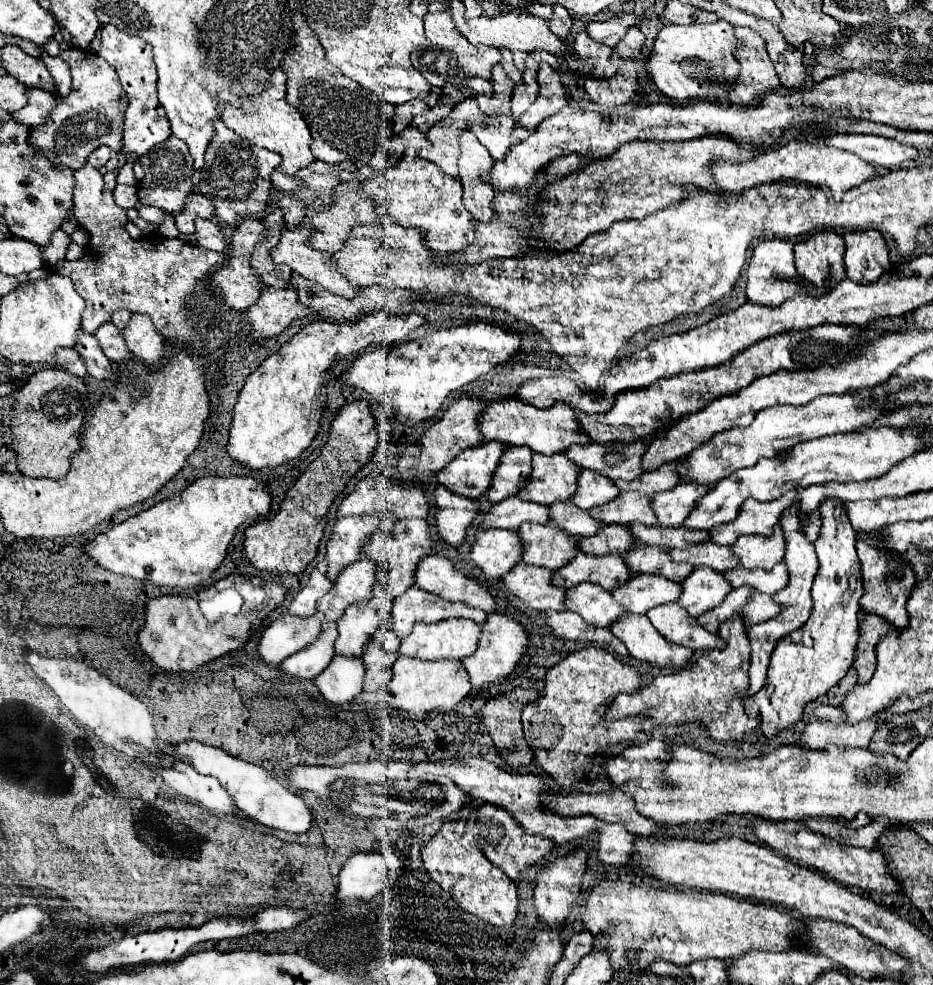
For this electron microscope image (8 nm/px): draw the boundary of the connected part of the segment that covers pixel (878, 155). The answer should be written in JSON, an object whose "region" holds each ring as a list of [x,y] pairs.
{"region":[[[835,134],[832,137],[826,137],[827,145],[837,147],[839,149],[847,149],[847,151],[855,151],[855,155],[859,155],[861,159],[871,161],[873,166],[881,166],[891,168],[897,163],[893,163],[893,152],[898,151],[901,155],[904,148],[902,144],[892,139],[883,139],[877,135],[864,134]]]}

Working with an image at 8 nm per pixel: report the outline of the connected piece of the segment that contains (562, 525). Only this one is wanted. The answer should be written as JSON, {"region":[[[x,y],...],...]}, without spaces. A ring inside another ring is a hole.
{"region":[[[557,501],[553,505],[549,505],[549,523],[553,523],[555,527],[567,531],[569,535],[595,535],[595,531],[601,527],[597,519],[591,519],[587,515],[587,511],[575,507],[569,501]]]}

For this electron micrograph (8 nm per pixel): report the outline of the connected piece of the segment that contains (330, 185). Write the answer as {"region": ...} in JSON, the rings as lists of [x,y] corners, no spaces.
{"region":[[[315,161],[311,167],[303,168],[297,173],[297,177],[303,179],[301,187],[285,193],[299,195],[299,199],[305,203],[305,212],[314,198],[320,198],[328,206],[333,202],[334,192],[341,184],[342,171],[353,172],[355,165],[349,161],[338,165]]]}

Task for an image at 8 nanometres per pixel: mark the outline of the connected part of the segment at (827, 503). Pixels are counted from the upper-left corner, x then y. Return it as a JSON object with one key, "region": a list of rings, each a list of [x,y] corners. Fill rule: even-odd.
{"region":[[[825,499],[819,505],[821,531],[815,541],[815,553],[819,557],[819,571],[811,589],[813,613],[809,621],[795,633],[783,637],[771,653],[767,681],[763,689],[743,701],[747,715],[761,713],[761,729],[767,737],[785,729],[801,719],[807,701],[825,695],[853,663],[855,645],[859,639],[859,599],[863,595],[861,563],[855,551],[855,529],[847,519],[845,503]]]}

